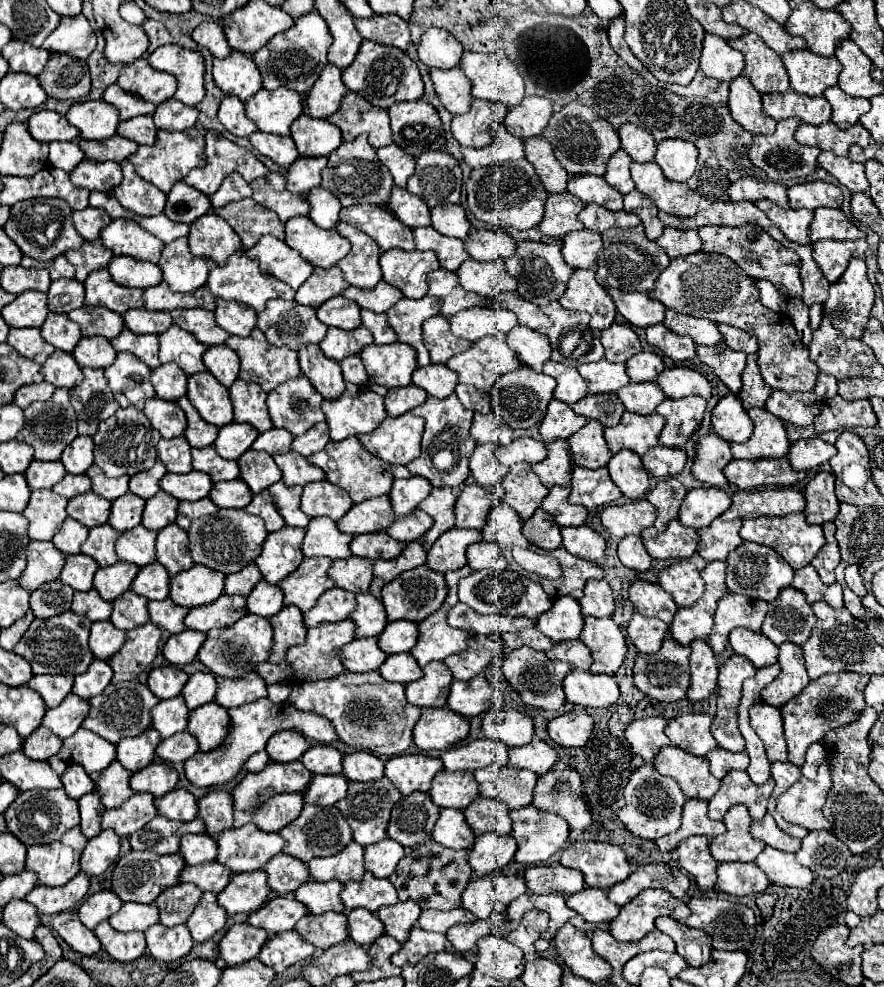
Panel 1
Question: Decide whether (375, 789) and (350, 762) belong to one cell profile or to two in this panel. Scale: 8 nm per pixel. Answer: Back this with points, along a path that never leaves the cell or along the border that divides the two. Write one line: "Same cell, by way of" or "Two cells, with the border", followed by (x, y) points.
Two cells, with the border (349, 781), (369, 782), (370, 780), (380, 780), (380, 778), (383, 778), (385, 775)

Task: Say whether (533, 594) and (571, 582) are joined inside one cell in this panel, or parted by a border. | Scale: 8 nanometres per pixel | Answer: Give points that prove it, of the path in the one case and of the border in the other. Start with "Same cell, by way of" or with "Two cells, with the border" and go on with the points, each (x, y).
Two cells, with the border (540, 584), (542, 585), (544, 592), (546, 592), (546, 594), (548, 594), (548, 596), (553, 601)

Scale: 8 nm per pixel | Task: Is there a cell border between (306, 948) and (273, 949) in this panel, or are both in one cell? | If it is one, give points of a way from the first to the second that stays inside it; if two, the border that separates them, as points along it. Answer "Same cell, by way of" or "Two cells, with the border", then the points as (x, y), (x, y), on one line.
Same cell, by way of (304, 949), (296, 945)

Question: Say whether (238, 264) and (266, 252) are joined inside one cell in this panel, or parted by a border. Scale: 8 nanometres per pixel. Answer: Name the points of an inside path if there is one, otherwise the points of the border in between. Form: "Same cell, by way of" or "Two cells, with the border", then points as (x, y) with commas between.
Two cells, with the border (244, 251), (252, 260), (256, 260), (263, 275), (273, 276), (273, 279), (285, 282), (295, 291)

